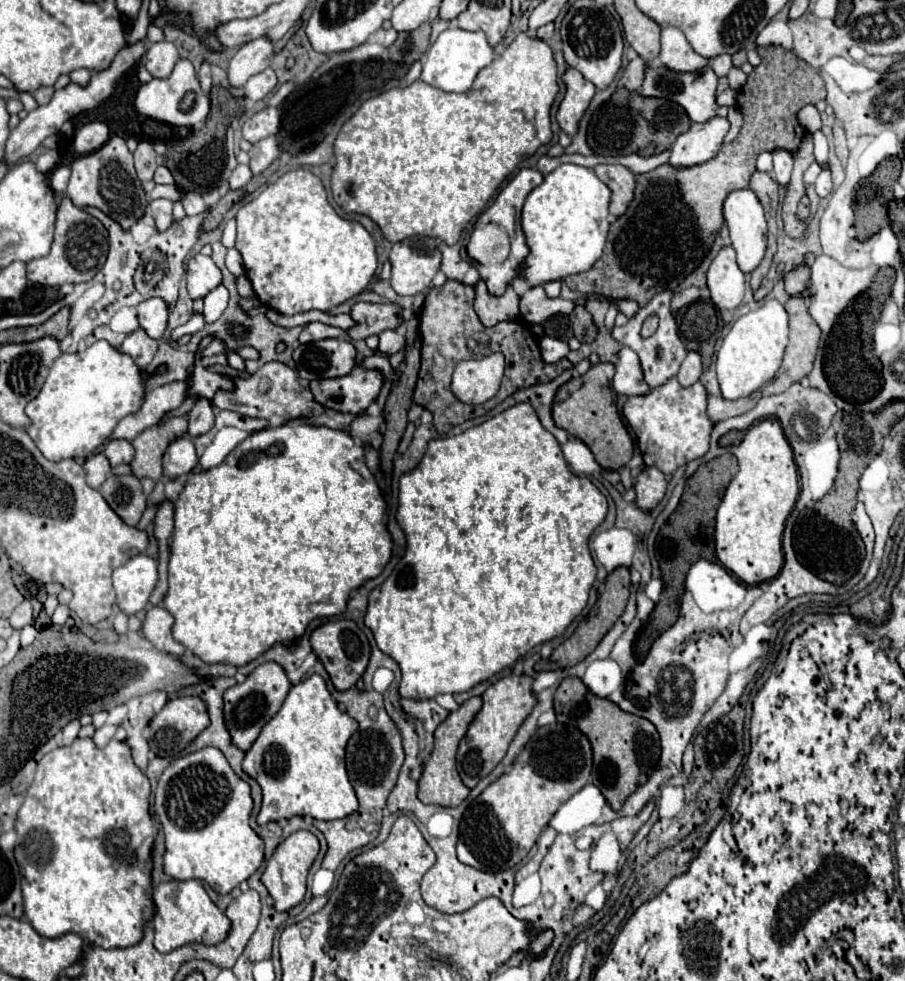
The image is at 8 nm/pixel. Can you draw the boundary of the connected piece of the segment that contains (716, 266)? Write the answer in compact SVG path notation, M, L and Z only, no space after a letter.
M725 246L719 250L707 270L707 288L713 304L723 310L733 310L741 304L745 292L745 276L735 262L735 250Z

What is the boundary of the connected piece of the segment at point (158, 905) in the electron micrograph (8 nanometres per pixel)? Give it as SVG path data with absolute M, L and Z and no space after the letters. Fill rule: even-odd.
M199 880L161 882L153 888L151 898L155 904L155 914L151 922L155 928L155 948L159 952L171 952L189 942L217 944L229 932L229 918L211 902Z

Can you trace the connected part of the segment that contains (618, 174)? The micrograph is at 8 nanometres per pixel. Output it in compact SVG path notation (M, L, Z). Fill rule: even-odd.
M597 164L593 168L597 178L605 182L613 194L609 202L609 212L613 216L621 216L627 208L627 204L633 198L633 188L635 188L635 174L631 174L625 166L621 164Z

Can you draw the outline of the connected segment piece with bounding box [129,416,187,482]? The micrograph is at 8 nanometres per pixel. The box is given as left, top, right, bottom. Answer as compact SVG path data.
M167 418L165 422L159 422L147 430L143 430L135 440L135 458L129 464L133 476L137 478L151 478L151 480L161 480L163 478L163 468L161 468L161 458L169 442L175 438L187 434L187 420L185 418Z

